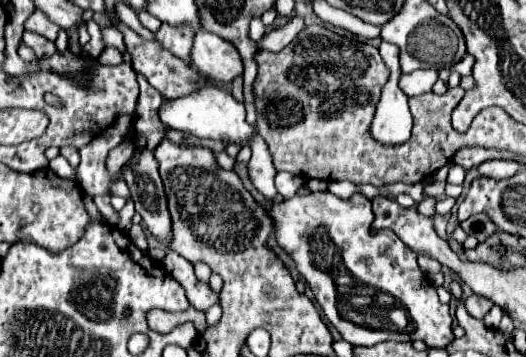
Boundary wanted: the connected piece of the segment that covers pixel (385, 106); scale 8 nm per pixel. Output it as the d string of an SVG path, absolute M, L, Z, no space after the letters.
M381 41L381 57L389 67L390 77L382 88L379 107L371 125L371 135L385 145L397 145L401 141L407 141L413 123L408 96L399 87L401 65L397 49L397 45Z

